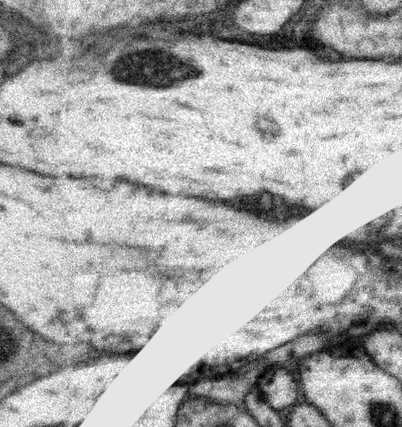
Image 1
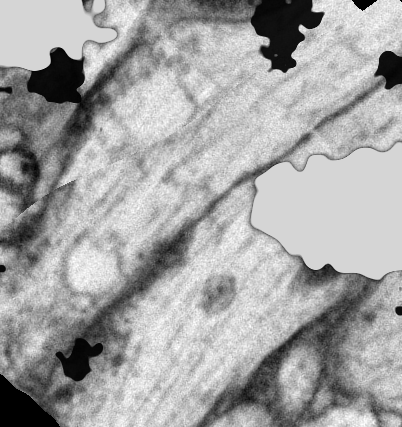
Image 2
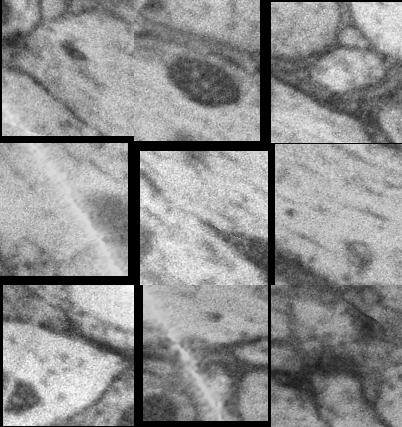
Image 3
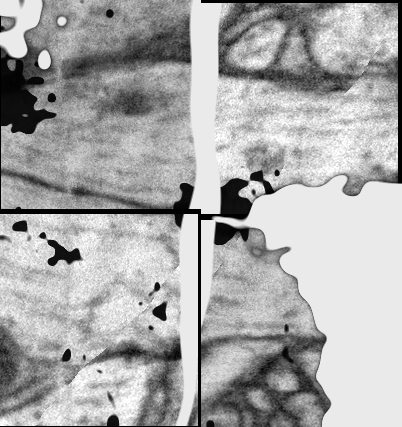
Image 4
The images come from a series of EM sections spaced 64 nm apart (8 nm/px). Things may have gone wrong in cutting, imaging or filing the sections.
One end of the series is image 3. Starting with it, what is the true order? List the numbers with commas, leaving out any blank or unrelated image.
3, 1, 2, 4

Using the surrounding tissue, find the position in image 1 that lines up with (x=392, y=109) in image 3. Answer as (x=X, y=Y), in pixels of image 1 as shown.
(x=333, y=27)

